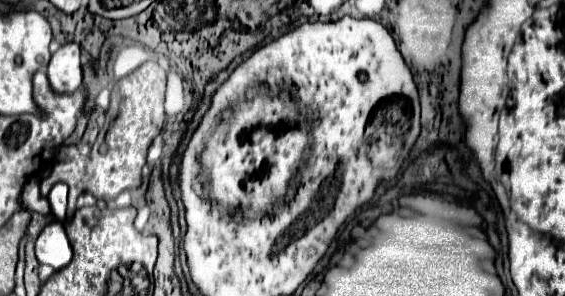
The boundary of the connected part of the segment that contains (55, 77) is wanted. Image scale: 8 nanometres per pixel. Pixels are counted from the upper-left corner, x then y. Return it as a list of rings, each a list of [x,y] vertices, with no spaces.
[[[67,43],[51,57],[47,75],[49,75],[51,87],[57,93],[71,93],[81,85],[83,71],[81,71],[79,53],[81,49],[77,43]]]

